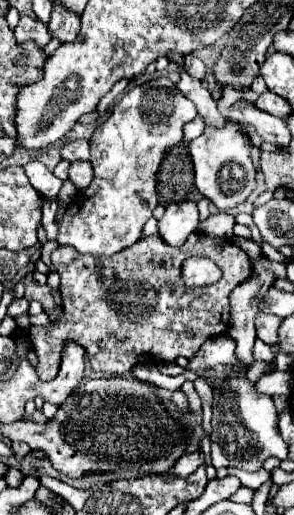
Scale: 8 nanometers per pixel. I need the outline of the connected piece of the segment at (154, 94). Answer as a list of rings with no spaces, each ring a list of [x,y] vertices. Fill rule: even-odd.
[[[161,76],[157,80],[149,80],[141,86],[133,86],[111,110],[109,118],[95,128],[95,134],[89,140],[91,146],[91,166],[93,166],[93,180],[91,186],[85,188],[81,194],[75,196],[73,202],[67,208],[67,216],[57,222],[59,244],[69,244],[77,248],[83,254],[97,254],[97,256],[109,256],[123,248],[129,248],[133,242],[139,240],[143,224],[153,216],[157,200],[157,170],[165,154],[177,146],[183,140],[183,126],[191,122],[197,116],[197,110],[193,102],[189,102],[179,90],[175,90],[175,84]]]

